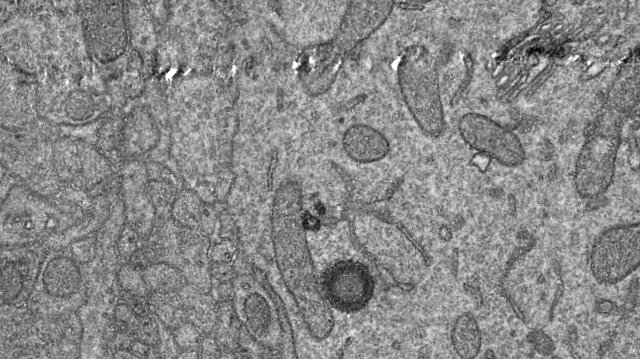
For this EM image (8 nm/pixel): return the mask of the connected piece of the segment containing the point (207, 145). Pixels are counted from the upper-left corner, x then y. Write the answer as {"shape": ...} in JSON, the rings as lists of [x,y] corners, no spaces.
{"shape":[[[183,65],[170,92],[166,93],[166,103],[171,129],[170,152],[181,171],[183,187],[194,191],[203,204],[225,203],[234,182],[231,156],[238,125],[235,100],[229,98],[221,79],[185,71]]]}

